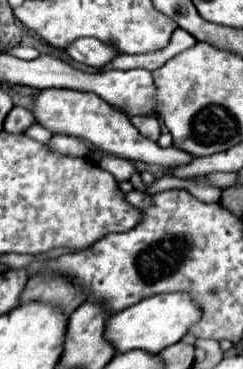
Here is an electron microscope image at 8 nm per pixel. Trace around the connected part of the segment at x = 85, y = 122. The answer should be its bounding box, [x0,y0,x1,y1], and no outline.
[31,89,193,167]

